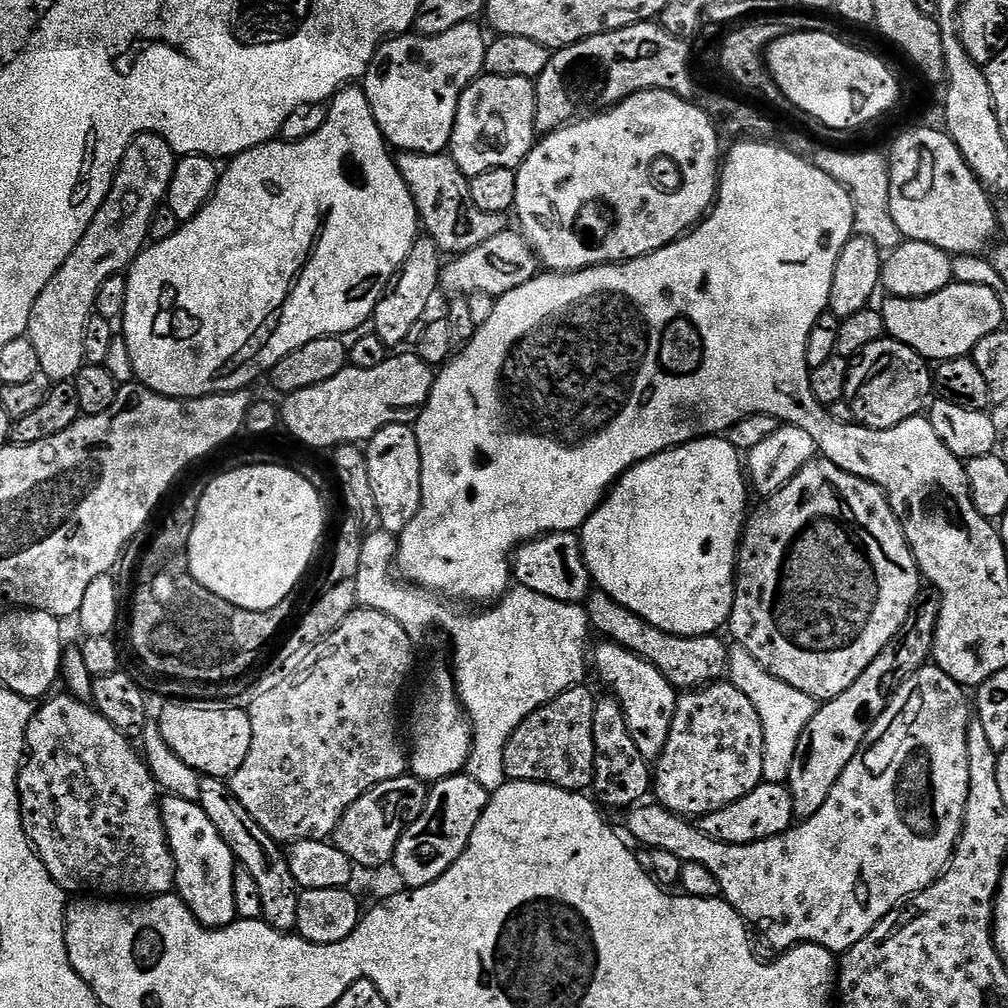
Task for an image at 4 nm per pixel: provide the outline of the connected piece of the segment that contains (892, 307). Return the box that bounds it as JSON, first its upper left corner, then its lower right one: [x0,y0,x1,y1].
[880,282,1006,362]

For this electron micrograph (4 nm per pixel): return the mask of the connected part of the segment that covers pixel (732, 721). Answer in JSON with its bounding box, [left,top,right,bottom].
[654,682,763,816]

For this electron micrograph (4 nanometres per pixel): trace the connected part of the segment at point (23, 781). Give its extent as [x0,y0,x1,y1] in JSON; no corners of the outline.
[18,695,176,898]

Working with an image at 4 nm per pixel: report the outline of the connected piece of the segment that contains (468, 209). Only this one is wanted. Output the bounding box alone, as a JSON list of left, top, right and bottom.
[395,152,509,253]

